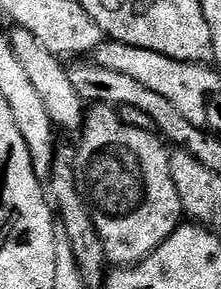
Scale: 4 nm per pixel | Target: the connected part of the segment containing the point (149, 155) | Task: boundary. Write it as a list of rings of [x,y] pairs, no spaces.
[[[94,106],[85,113],[80,129],[82,141],[78,144],[78,156],[73,157],[78,191],[86,200],[92,214],[92,222],[104,242],[106,259],[114,266],[139,264],[183,223],[184,213],[180,194],[176,194],[176,182],[172,182],[170,152],[167,145],[154,132],[136,130],[128,126],[121,115],[110,106]]]

